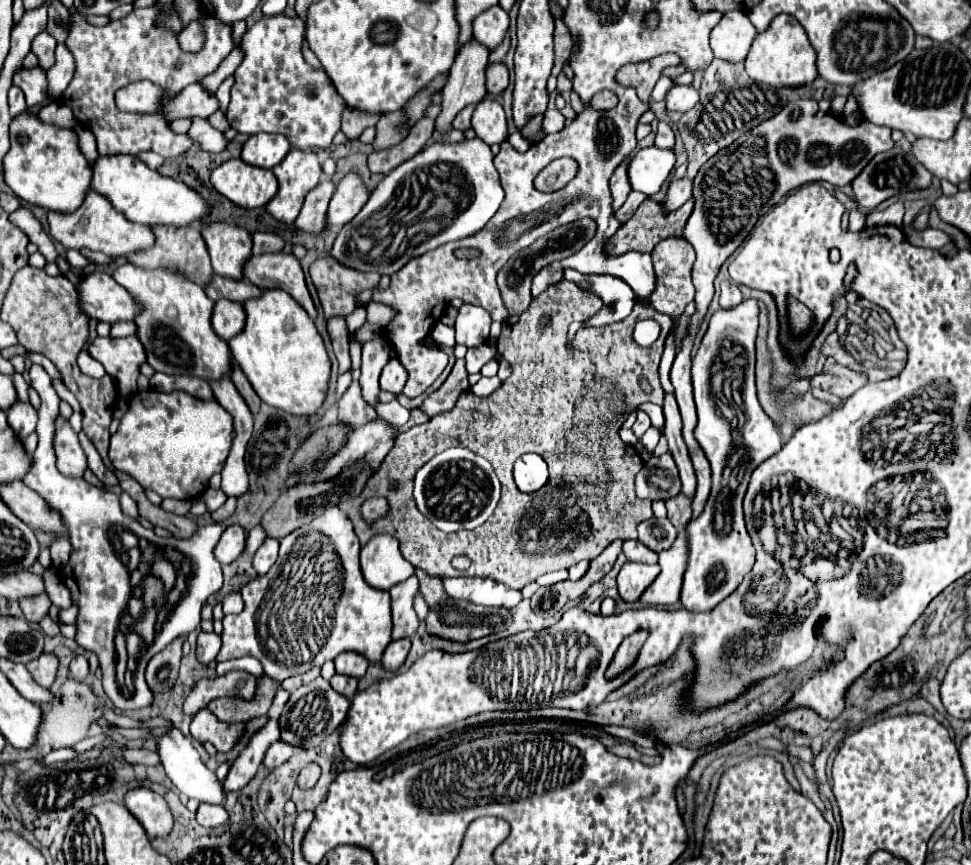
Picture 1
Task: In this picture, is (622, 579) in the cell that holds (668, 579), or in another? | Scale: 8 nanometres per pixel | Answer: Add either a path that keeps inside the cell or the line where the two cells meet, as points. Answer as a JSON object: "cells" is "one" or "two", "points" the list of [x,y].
{"cells":"two","points":[[639,599],[641,597],[641,594],[643,594],[643,592],[655,581],[655,578],[659,576],[660,564],[658,563]]}

